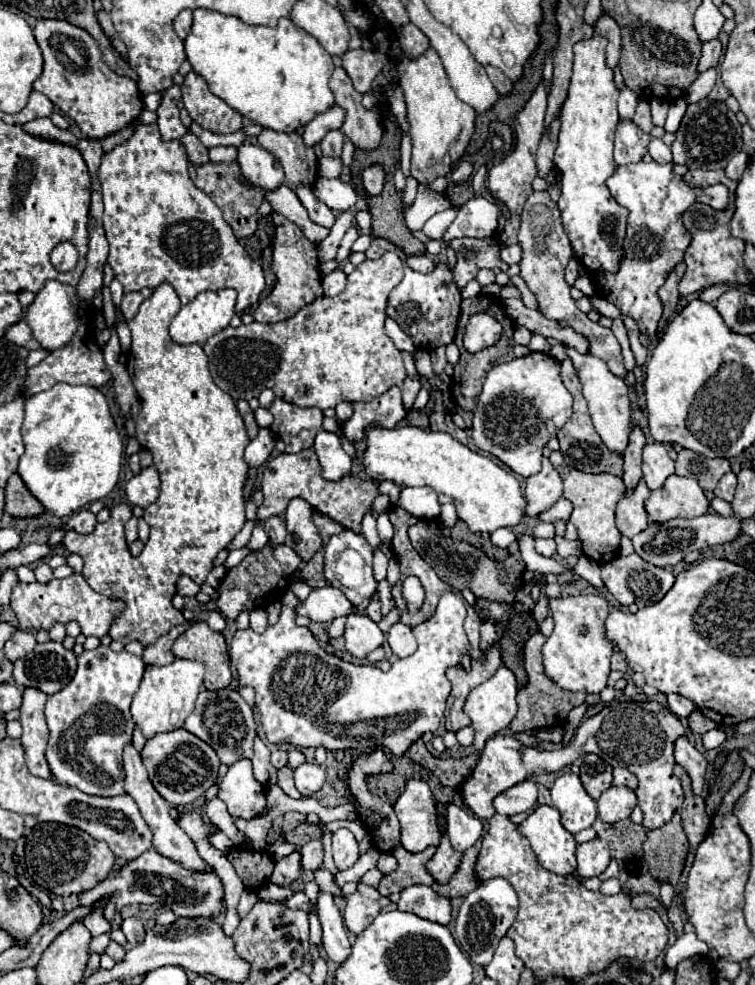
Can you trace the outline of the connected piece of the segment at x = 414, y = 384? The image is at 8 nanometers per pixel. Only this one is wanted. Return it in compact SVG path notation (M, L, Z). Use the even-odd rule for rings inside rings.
M408 377L404 383L402 383L402 399L404 399L404 407L410 409L416 395L420 391L420 381L416 377Z

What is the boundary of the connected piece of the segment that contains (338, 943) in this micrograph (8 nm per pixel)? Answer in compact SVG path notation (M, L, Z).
M318 891L316 913L318 913L318 919L322 923L322 931L324 931L322 947L324 947L326 955L332 961L342 963L348 957L350 941L348 941L348 931L346 931L342 915L340 915L340 909L330 893Z

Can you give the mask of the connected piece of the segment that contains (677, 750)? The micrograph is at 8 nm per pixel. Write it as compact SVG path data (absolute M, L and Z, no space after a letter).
M678 737L676 743L674 743L674 757L676 757L676 763L680 763L688 775L692 777L692 787L694 787L694 793L700 795L702 791L702 785L704 785L704 773L708 767L708 761L702 753L698 753L690 741L686 737Z

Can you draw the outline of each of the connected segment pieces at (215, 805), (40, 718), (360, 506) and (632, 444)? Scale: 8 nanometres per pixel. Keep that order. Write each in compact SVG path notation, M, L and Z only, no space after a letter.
M214 797L212 801L208 801L208 805L206 805L206 815L208 815L208 819L210 819L220 831L224 831L236 845L244 843L244 835L242 835L236 827L232 827L232 817L228 815L222 799Z
M24 689L24 701L20 707L20 723L22 723L22 747L26 751L28 771L36 777L54 781L54 775L46 763L44 751L48 741L48 727L44 723L44 705L46 695L36 689Z
M304 449L300 453L280 453L274 459L270 459L262 467L262 477L260 477L260 489L264 493L264 505L258 507L258 521L266 521L274 515L282 517L286 513L288 503L294 497L300 497L312 505L314 511L338 521L342 527L360 533L362 531L362 519L366 513L372 511L372 501L378 495L388 495L390 503L396 503L400 497L400 487L388 481L382 481L376 485L374 481L360 479L356 475L344 475L338 481L326 481L322 477L322 465L316 457L314 449Z
M636 425L632 427L630 433L630 441L628 447L624 451L624 483L626 483L626 491L632 491L632 487L636 487L636 483L642 479L642 449L646 445L646 435L644 431Z

